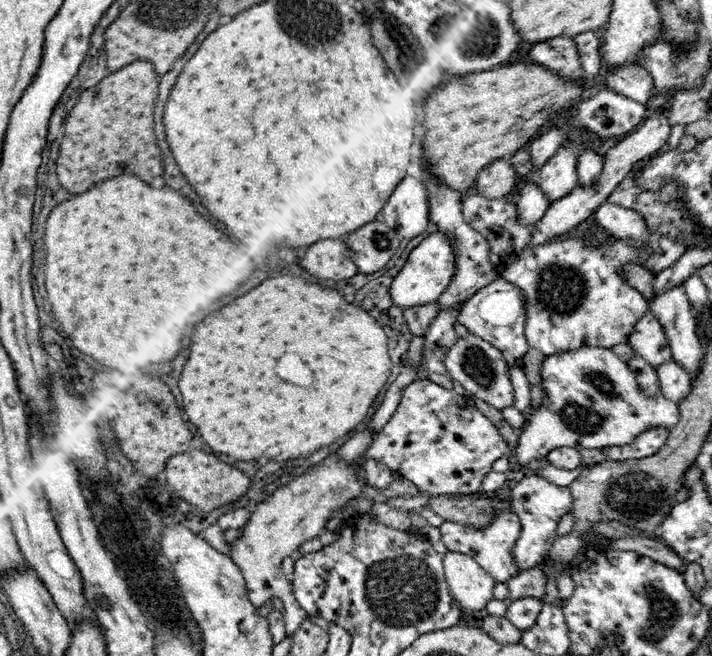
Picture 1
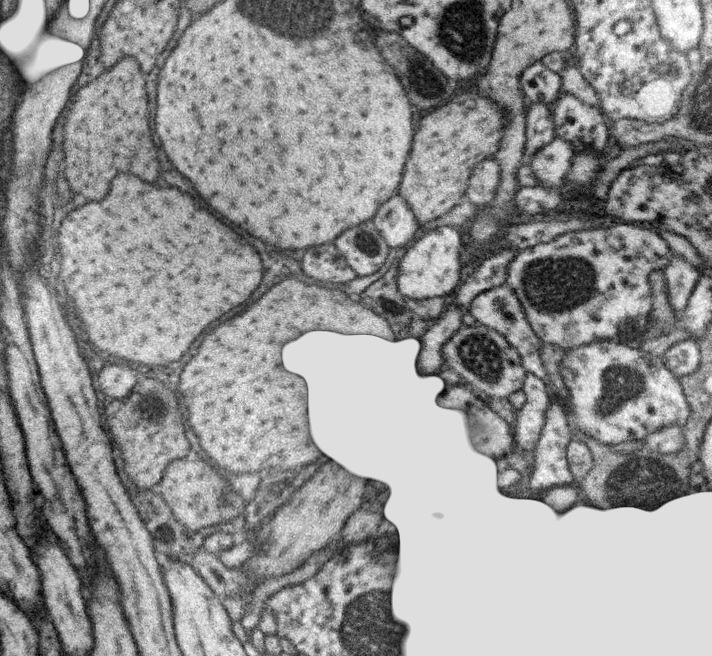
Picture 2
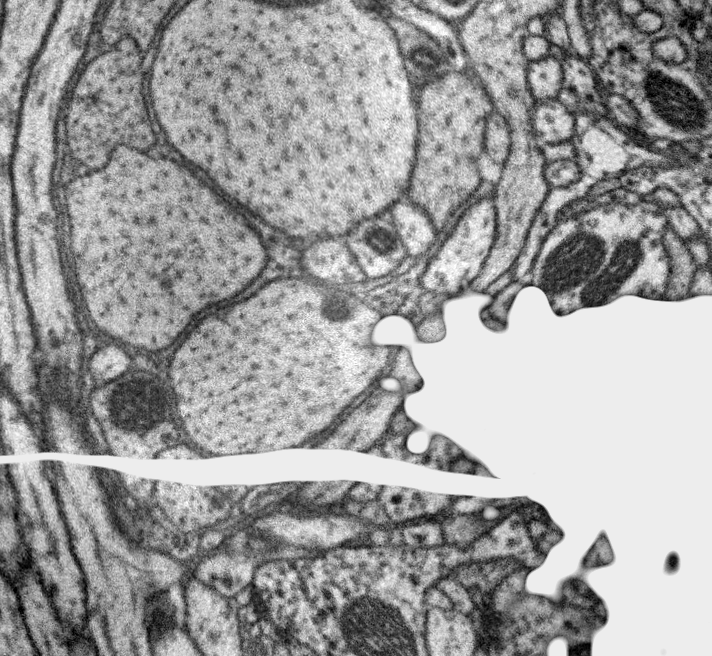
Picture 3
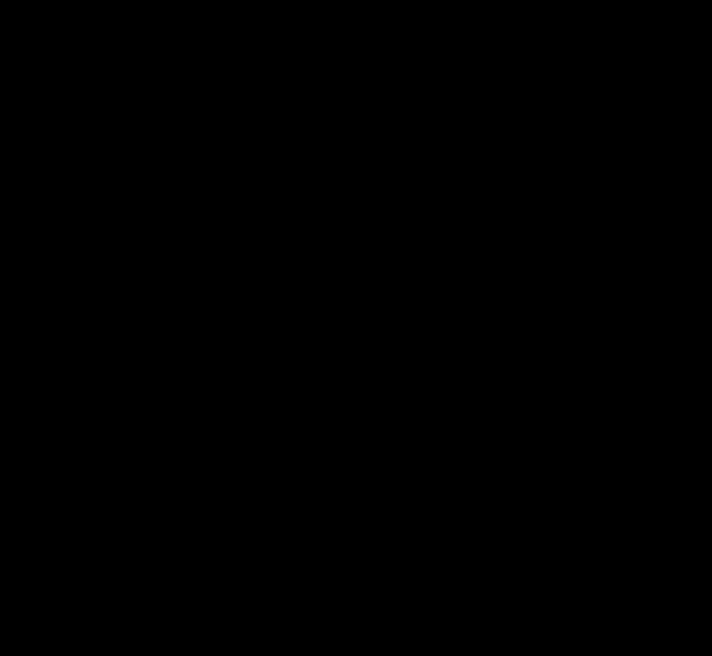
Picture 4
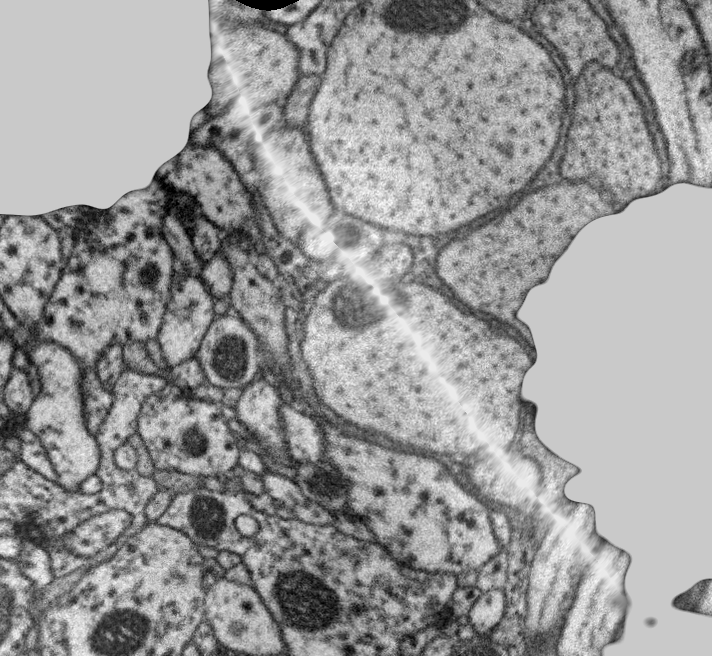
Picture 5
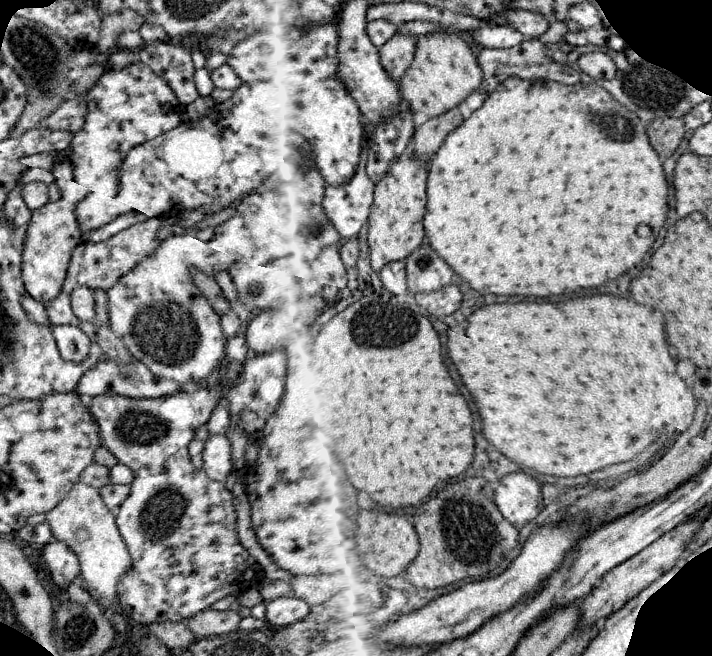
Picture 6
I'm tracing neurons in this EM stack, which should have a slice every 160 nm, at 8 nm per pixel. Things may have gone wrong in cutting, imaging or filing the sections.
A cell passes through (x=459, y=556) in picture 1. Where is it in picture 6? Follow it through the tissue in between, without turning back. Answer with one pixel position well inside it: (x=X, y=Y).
(x=78, y=519)

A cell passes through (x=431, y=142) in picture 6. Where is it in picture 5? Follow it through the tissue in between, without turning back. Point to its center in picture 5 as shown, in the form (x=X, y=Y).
(x=297, y=104)

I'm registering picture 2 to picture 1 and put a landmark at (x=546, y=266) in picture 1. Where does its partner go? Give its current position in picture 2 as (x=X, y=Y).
(x=547, y=268)

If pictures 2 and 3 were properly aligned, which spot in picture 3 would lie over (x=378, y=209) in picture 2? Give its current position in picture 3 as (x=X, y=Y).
(x=399, y=204)

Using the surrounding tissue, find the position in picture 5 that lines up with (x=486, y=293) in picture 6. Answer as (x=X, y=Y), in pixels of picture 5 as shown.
(x=433, y=232)

